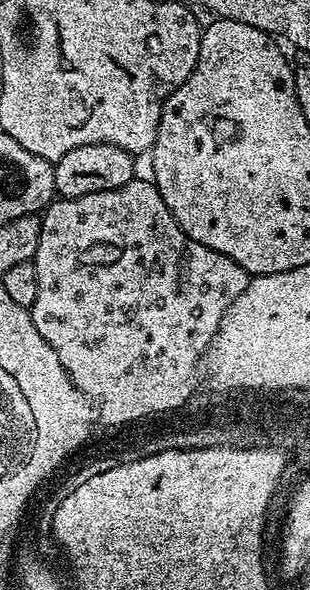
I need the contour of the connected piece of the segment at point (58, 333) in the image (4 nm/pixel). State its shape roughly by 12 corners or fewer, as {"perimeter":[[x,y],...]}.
{"perimeter":[[149,180],[54,200],[39,336],[106,421],[174,406],[251,276]]}

